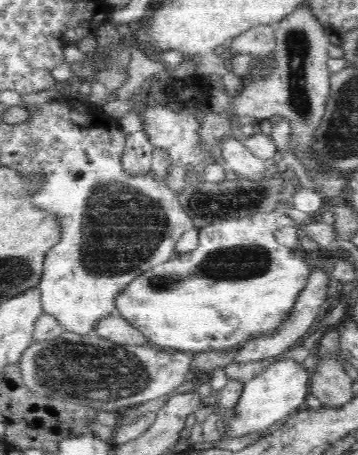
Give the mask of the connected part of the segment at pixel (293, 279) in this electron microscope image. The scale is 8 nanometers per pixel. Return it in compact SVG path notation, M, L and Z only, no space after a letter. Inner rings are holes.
M260 212L256 214L248 214L244 218L228 218L228 220L220 220L199 229L199 242L195 250L188 253L176 253L176 255L168 262L160 265L154 265L154 268L144 272L139 278L132 280L118 296L116 296L116 314L122 315L132 327L142 332L142 335L152 344L161 347L169 347L177 351L187 353L199 353L209 350L232 350L242 343L260 338L264 334L272 334L278 326L282 326L283 320L291 313L298 294L304 290L307 280L312 272L309 264L306 262L307 252L301 249L298 245L293 248L282 246L275 239L275 232L270 230L270 212Z

